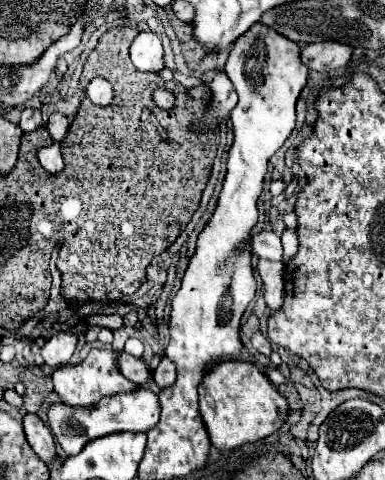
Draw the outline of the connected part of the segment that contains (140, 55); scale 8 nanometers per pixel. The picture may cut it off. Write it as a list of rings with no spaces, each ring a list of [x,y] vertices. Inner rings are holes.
[[[141,31],[131,45],[131,61],[139,71],[157,73],[163,69],[161,39],[153,31]]]

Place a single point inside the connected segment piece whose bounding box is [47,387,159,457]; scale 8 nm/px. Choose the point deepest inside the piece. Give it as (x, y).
(137, 410)

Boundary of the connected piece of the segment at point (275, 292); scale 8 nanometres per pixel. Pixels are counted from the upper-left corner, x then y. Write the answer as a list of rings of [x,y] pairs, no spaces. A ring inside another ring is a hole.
[[[257,261],[257,271],[265,285],[265,303],[277,311],[285,299],[285,265],[277,261]]]

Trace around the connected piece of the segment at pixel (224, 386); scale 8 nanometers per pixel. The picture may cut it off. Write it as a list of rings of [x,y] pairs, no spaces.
[[[229,359],[217,363],[199,385],[199,411],[213,447],[233,451],[279,431],[287,423],[289,401],[285,395],[249,361]]]

